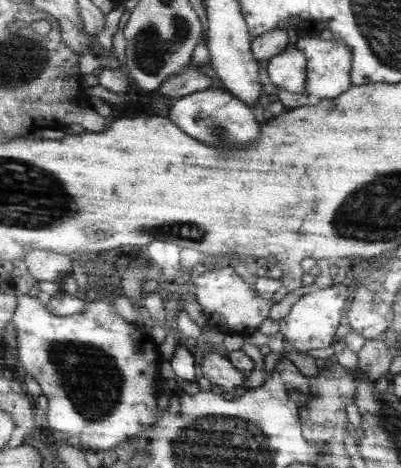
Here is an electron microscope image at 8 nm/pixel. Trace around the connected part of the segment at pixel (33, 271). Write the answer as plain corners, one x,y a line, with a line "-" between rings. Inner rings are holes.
36,250
25,255
25,265
29,274
38,282
60,282
70,276
72,268
70,256
54,252

